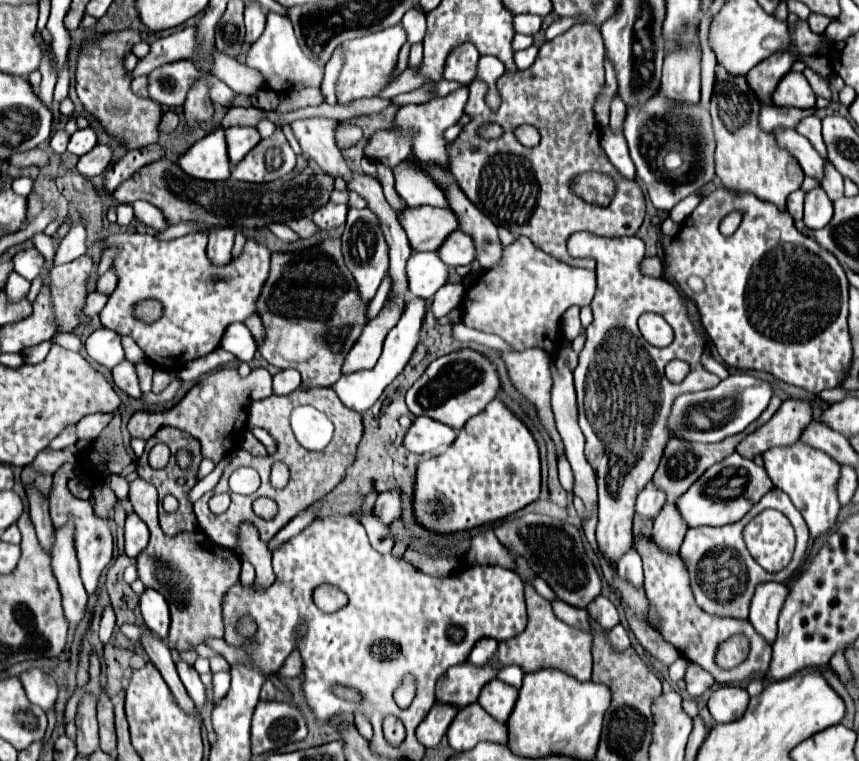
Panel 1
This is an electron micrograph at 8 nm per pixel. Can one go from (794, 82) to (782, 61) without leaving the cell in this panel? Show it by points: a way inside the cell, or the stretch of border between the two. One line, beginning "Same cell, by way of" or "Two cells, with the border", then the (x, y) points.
Two cells, with the border (773, 104), (772, 95), (774, 94), (777, 84), (780, 82), (780, 79), (782, 79), (782, 77), (786, 73), (789, 73), (791, 70)

